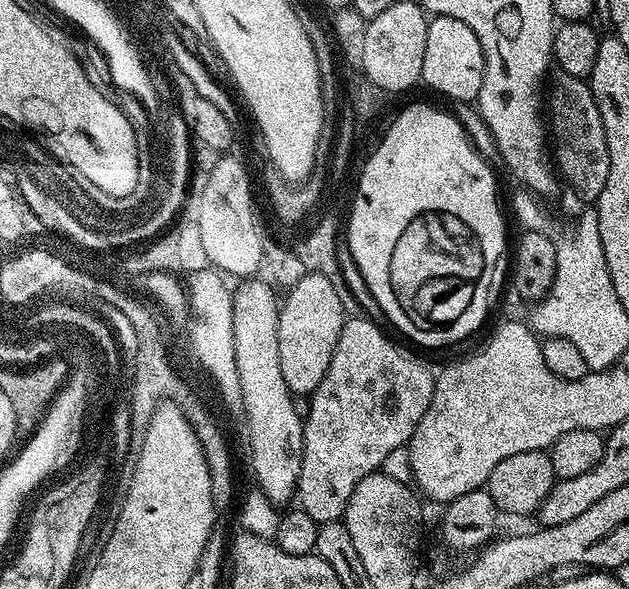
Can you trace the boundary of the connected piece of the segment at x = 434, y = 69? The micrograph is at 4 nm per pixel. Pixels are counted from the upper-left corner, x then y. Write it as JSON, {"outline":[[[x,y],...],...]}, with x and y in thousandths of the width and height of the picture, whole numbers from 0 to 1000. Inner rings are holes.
{"outline":[[[690,27],[679,42],[671,146],[687,148],[711,168],[742,175],[747,168],[749,173],[760,170],[771,129],[771,90],[765,70],[758,70],[758,56],[752,56],[739,36],[727,36],[727,29]]]}

